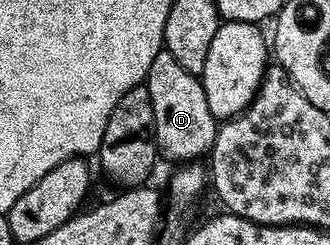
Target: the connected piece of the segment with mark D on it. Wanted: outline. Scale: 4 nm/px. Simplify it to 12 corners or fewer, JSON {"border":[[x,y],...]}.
{"border":[[163,49],[144,84],[154,140],[174,164],[205,159],[220,122],[201,77]]}

